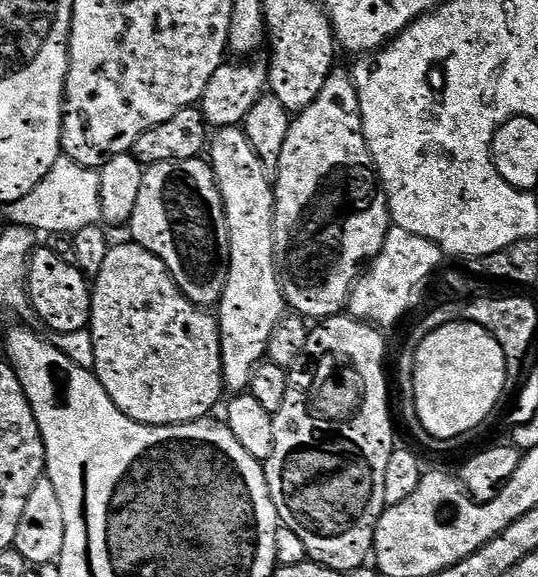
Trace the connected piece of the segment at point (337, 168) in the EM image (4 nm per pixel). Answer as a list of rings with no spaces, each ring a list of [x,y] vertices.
[[[339,68],[331,69],[330,75],[326,77],[326,83],[322,88],[320,88],[320,94],[316,96],[316,100],[312,100],[312,104],[308,104],[308,108],[304,108],[303,110],[297,111],[293,115],[292,121],[290,123],[290,127],[288,128],[288,136],[284,136],[284,148],[280,152],[280,156],[278,157],[278,165],[276,167],[276,173],[278,173],[278,179],[275,177],[272,182],[272,189],[274,192],[274,271],[276,272],[276,276],[278,277],[278,286],[282,289],[282,301],[285,303],[287,307],[290,306],[295,315],[301,316],[306,320],[325,320],[328,318],[332,318],[343,313],[344,307],[347,305],[348,297],[350,291],[353,289],[355,282],[359,274],[365,271],[367,265],[373,262],[374,257],[377,256],[380,248],[384,244],[384,240],[386,239],[386,234],[389,232],[391,228],[391,220],[390,220],[390,211],[386,209],[385,205],[380,201],[380,183],[376,177],[376,171],[374,168],[374,163],[370,160],[370,149],[368,148],[368,144],[366,143],[366,137],[362,134],[362,117],[360,116],[360,112],[358,111],[358,93],[354,88],[354,79],[351,77],[349,73],[346,74],[342,70],[338,70]]]

